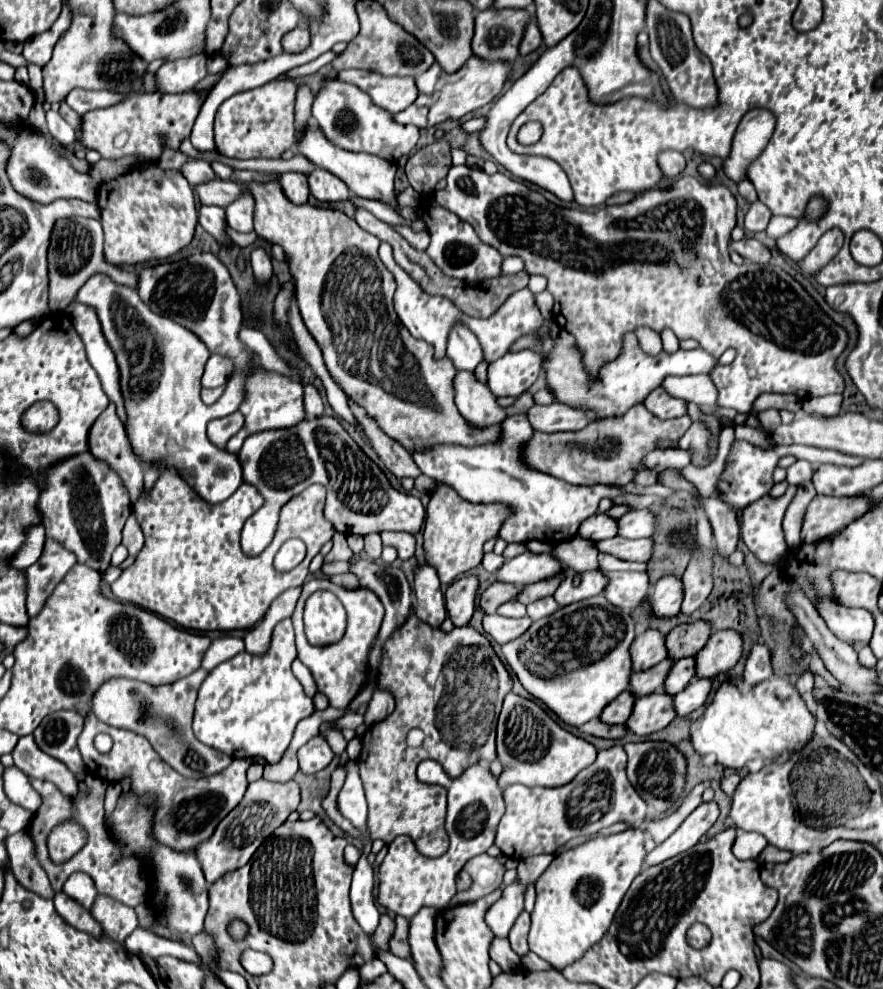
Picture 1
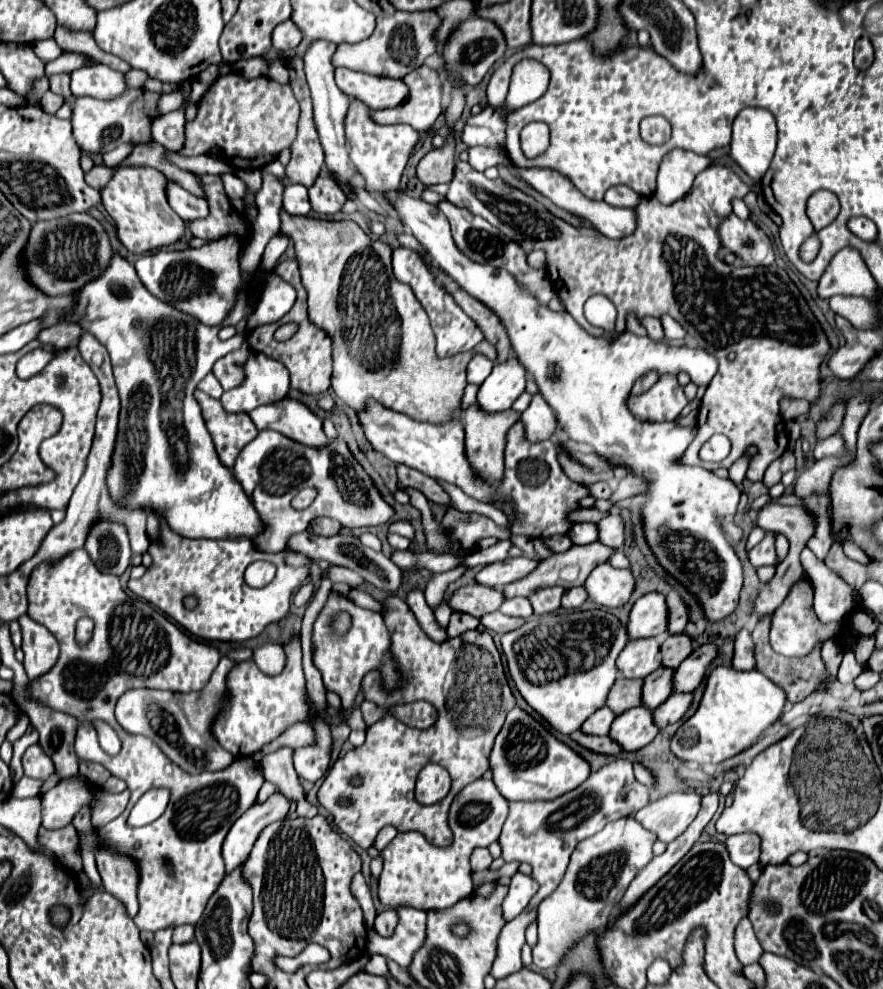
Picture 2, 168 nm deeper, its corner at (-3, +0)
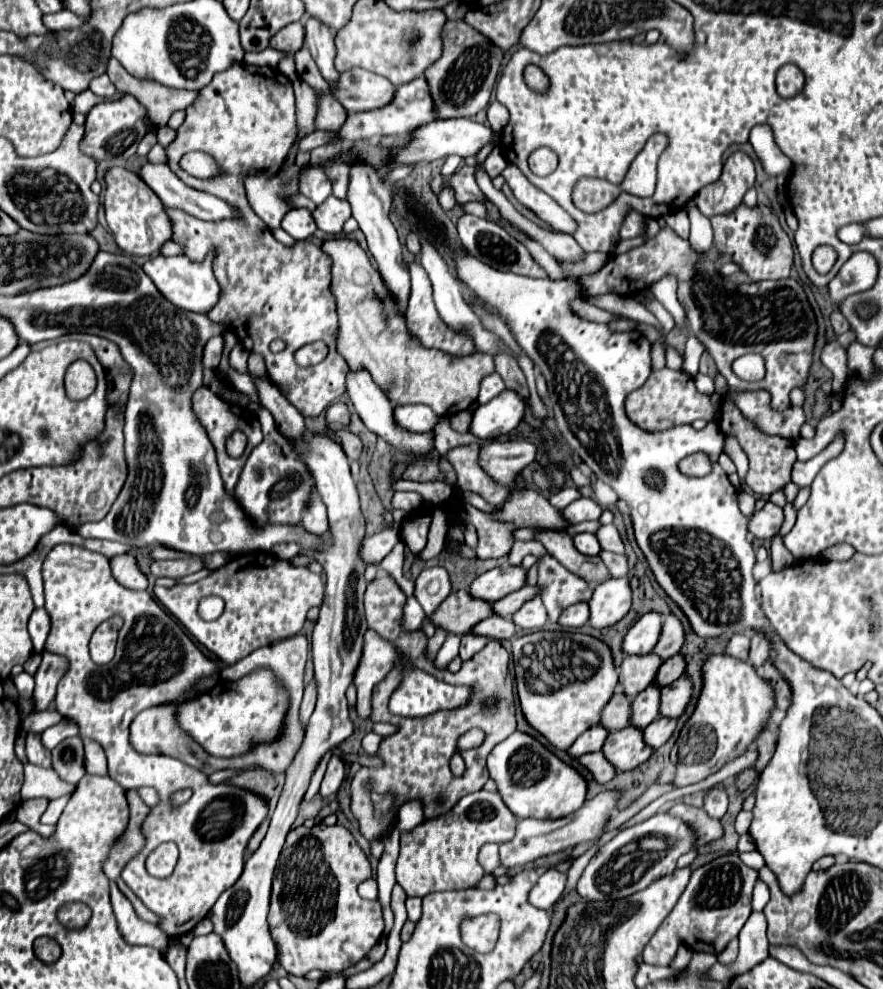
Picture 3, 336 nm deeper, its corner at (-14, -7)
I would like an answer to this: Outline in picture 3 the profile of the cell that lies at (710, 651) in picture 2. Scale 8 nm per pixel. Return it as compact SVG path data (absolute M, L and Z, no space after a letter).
M683 675L675 683L661 689L661 705L659 717L679 717L691 699L691 681Z

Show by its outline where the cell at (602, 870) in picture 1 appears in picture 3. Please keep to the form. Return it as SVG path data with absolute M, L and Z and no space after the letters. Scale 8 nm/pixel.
M659 811L643 823L621 829L611 841L607 841L585 867L577 883L577 891L587 901L629 897L651 885L655 879L673 873L677 859L695 849L691 843L695 843L695 839L691 839L691 827L687 827L683 819L675 819L673 815Z

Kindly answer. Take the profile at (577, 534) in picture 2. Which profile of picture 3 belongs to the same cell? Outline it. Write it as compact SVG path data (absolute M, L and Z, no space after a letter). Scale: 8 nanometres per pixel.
M579 533L573 537L573 543L575 543L577 551L583 555L599 555L599 551L601 551L597 537L593 533Z

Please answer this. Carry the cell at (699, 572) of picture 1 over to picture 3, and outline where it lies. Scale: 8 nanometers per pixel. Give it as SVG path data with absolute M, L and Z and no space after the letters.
M667 615L665 621L663 621L663 631L661 631L661 637L659 637L659 643L655 645L653 653L661 657L661 661L673 657L679 653L681 645L683 645L683 639L685 639L685 631L683 631L683 625L681 621L675 617L675 615Z

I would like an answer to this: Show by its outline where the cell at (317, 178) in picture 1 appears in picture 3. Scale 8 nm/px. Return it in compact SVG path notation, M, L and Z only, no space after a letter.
M331 195L325 203L317 205L317 209L311 215L315 219L317 229L325 233L341 233L343 223L351 217L351 205Z

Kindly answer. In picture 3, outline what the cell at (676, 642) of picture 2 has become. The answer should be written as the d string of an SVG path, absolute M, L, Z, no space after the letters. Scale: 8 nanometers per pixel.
M675 655L675 657L661 663L659 675L655 675L655 685L659 685L659 687L671 685L683 673L685 673L685 659L683 659L683 655Z

